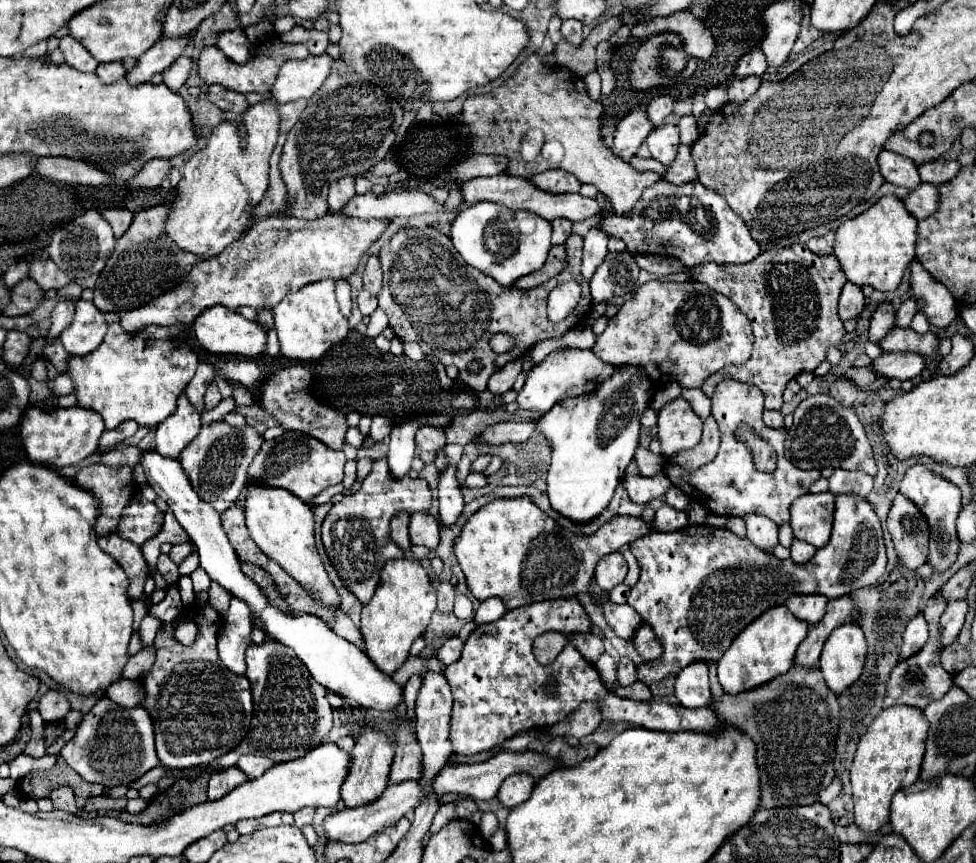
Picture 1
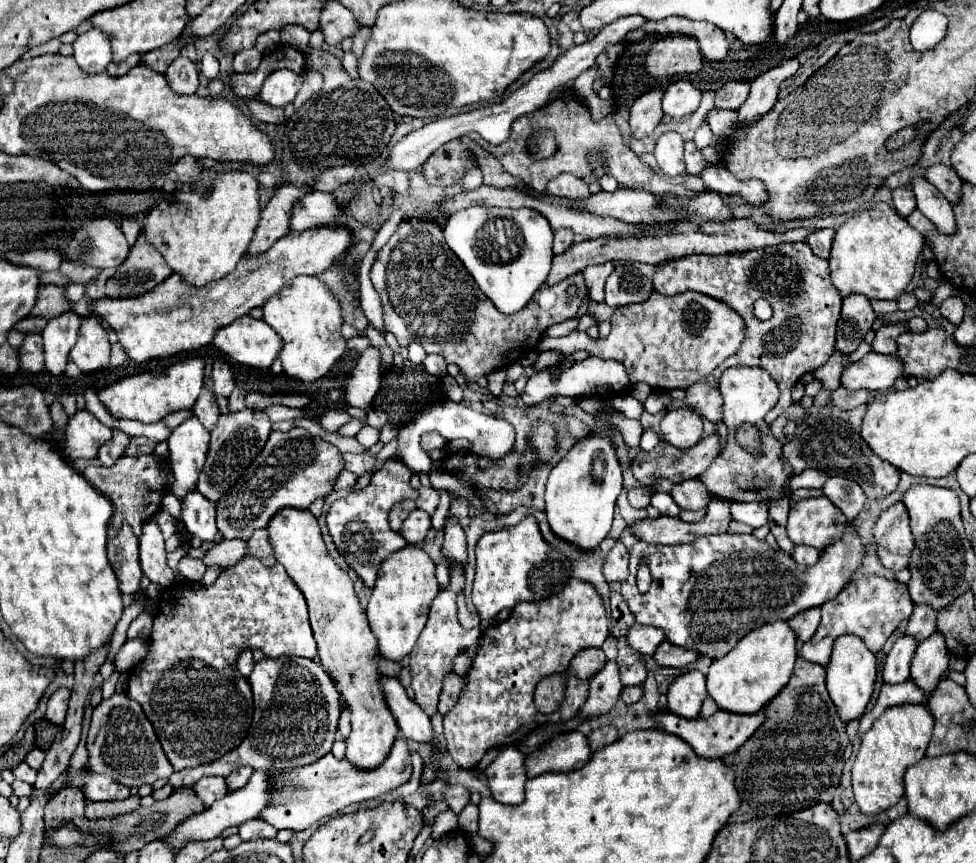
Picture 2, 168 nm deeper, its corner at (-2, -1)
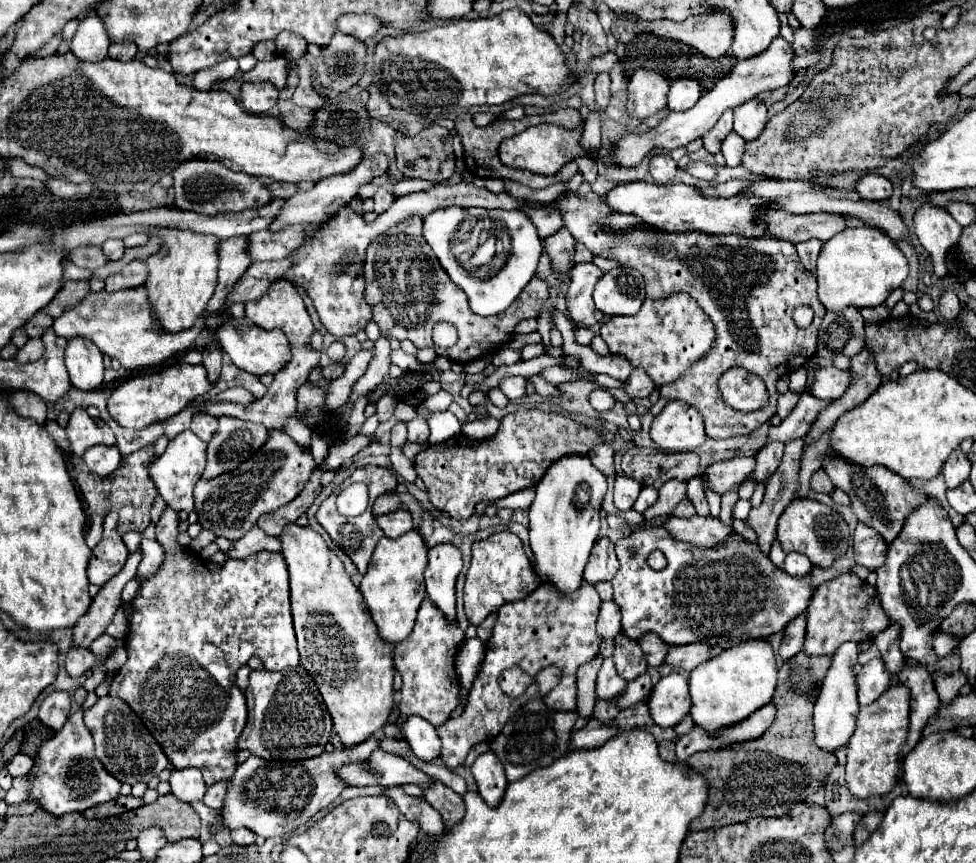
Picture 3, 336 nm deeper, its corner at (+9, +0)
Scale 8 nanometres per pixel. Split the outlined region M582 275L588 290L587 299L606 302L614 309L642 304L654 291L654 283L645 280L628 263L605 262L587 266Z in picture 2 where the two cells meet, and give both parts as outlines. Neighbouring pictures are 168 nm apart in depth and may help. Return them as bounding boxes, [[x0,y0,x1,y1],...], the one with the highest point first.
[[583,262,614,302],[604,263,654,308]]

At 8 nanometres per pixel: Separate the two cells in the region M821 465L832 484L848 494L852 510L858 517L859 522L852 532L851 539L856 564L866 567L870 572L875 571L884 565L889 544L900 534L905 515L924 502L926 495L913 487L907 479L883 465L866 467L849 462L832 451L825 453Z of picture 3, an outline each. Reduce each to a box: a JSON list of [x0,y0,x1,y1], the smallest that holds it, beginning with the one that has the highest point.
[[821,451,926,544],[851,522,889,572]]

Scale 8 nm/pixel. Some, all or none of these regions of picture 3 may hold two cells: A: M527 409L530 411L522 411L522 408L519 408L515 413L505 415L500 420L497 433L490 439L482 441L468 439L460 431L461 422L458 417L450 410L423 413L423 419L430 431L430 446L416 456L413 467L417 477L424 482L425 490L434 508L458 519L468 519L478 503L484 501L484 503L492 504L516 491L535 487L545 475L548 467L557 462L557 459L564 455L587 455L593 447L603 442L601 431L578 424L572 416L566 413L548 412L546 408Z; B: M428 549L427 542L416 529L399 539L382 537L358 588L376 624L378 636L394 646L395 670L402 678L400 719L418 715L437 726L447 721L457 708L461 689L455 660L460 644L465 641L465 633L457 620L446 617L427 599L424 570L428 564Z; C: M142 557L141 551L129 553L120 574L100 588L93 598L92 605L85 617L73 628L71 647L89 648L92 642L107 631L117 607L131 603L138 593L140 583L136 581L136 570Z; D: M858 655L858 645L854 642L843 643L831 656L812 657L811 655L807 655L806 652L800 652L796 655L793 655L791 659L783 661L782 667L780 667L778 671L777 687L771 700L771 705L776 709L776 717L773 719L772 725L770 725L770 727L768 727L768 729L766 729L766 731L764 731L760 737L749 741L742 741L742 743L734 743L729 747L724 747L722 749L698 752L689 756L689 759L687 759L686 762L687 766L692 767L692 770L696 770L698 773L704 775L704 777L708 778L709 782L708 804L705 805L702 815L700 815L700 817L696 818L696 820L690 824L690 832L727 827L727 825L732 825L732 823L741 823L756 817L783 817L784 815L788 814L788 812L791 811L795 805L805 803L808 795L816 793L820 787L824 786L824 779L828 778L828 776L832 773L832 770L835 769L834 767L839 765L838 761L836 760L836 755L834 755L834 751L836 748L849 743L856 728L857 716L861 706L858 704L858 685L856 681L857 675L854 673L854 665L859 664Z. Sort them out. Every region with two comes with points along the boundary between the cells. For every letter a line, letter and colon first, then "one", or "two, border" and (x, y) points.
A: two, border (460, 431), (450, 438), (430, 445)
B: two, border (426, 597), (417, 608), (411, 630), (403, 640), (394, 646)
C: two, border (135, 578), (132, 578), (121, 589), (119, 597), (122, 602)
D: two, border (831, 656), (813, 706), (812, 722), (815, 742), (821, 748), (833, 752)

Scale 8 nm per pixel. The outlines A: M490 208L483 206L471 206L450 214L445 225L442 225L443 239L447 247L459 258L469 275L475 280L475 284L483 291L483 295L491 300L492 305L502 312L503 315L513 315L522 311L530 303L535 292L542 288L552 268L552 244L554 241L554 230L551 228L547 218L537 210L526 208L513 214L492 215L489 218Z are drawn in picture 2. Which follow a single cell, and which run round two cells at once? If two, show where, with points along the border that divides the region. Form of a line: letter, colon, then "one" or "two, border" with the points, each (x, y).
A: one

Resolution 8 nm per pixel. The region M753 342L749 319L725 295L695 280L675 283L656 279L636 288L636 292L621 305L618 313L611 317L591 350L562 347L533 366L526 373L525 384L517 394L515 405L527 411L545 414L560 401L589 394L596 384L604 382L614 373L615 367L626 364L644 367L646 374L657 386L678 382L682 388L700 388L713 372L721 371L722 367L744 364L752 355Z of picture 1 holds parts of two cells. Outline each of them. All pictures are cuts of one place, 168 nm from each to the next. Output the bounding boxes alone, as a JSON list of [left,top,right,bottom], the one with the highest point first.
[[590,279,753,388],[515,347,614,414]]

